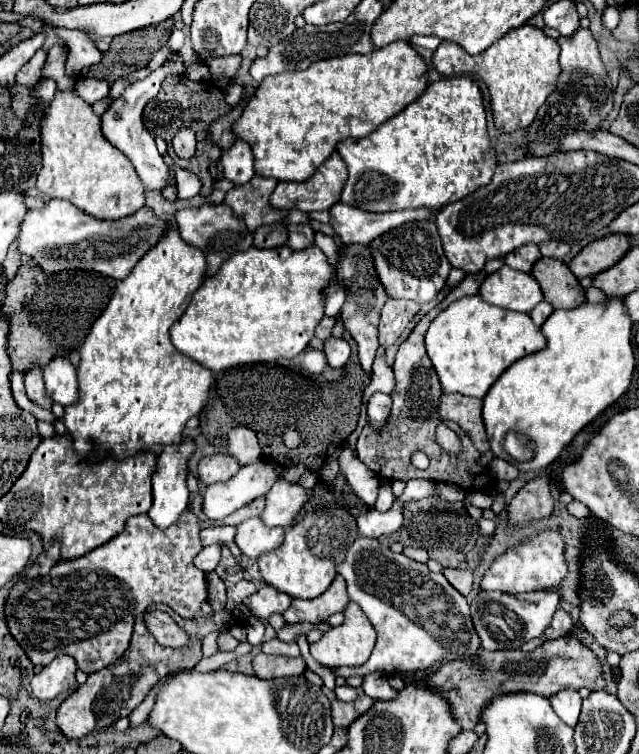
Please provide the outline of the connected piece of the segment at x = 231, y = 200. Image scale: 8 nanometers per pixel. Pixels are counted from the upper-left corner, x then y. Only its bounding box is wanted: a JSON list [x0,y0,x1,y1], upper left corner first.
[226,176,288,232]

